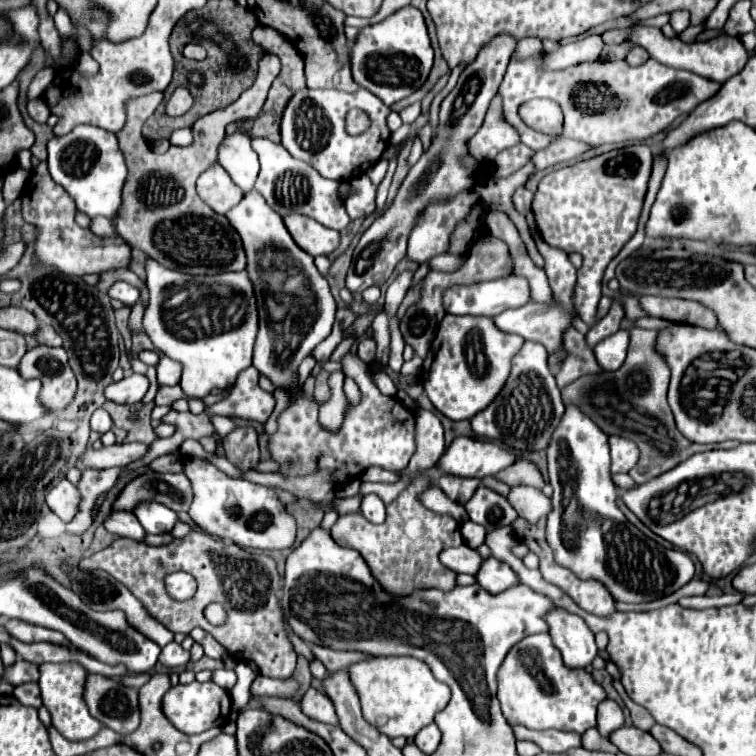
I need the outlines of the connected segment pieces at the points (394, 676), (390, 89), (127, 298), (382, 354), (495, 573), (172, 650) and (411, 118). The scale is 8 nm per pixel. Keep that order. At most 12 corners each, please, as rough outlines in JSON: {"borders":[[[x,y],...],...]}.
{"borders":[[[414,657],[348,667],[364,719],[412,739],[450,701]],[[408,5],[360,29],[354,81],[392,105],[422,87],[434,51]],[[116,281],[108,289],[112,299],[132,307],[140,297],[138,289]],[[376,315],[372,339],[376,359],[386,363],[390,351],[390,315]],[[496,557],[482,559],[474,577],[488,593],[518,583],[516,573]],[[168,643],[160,663],[168,669],[186,667],[190,653],[178,643]],[[414,103],[399,115],[403,124],[413,123],[421,114],[421,104]]]}

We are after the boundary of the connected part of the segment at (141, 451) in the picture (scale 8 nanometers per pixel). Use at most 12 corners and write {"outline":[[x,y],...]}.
{"outline":[[144,443],[88,449],[88,467],[126,467],[148,453]]}

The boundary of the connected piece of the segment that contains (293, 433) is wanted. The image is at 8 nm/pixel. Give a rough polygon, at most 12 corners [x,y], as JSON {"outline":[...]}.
{"outline":[[370,375],[338,433],[302,393],[270,437],[282,475],[402,471],[414,415]]}

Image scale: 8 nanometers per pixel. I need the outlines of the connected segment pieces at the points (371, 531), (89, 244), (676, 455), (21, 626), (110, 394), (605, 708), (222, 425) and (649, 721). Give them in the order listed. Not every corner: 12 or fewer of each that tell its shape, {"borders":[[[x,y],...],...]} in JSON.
{"borders":[[[416,475],[382,525],[340,515],[330,535],[356,549],[394,595],[454,589],[440,552],[464,543],[424,509]],[[46,163],[30,171],[22,215],[36,261],[68,275],[130,265],[132,249],[76,225]],[[628,317],[618,371],[562,389],[604,433],[640,449],[628,475],[646,483],[694,453],[666,403],[670,371],[656,331]],[[14,619],[4,621],[4,629],[22,643],[48,641],[70,645],[66,637],[52,629],[28,625]],[[132,373],[108,385],[106,399],[140,403],[150,381]],[[606,697],[598,705],[604,737],[624,725],[620,705]],[[214,417],[216,427],[222,439],[236,429],[236,423],[228,417]],[[614,679],[614,689],[628,707],[634,727],[650,731],[656,723],[642,705],[626,695],[620,681]]]}

